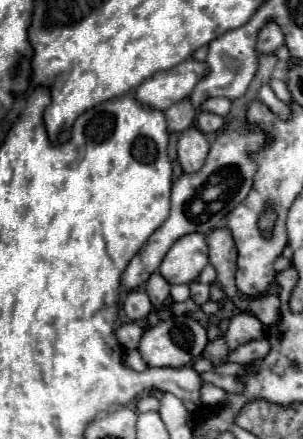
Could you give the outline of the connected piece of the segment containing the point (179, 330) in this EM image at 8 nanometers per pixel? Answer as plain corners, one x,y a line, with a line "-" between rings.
184,314
184,316
172,316
170,320
164,320
158,326
146,330
138,350
144,362
152,368
182,368
196,362
202,356
202,350
206,348
206,344
208,344
208,338
206,338
204,326
198,324
192,316

